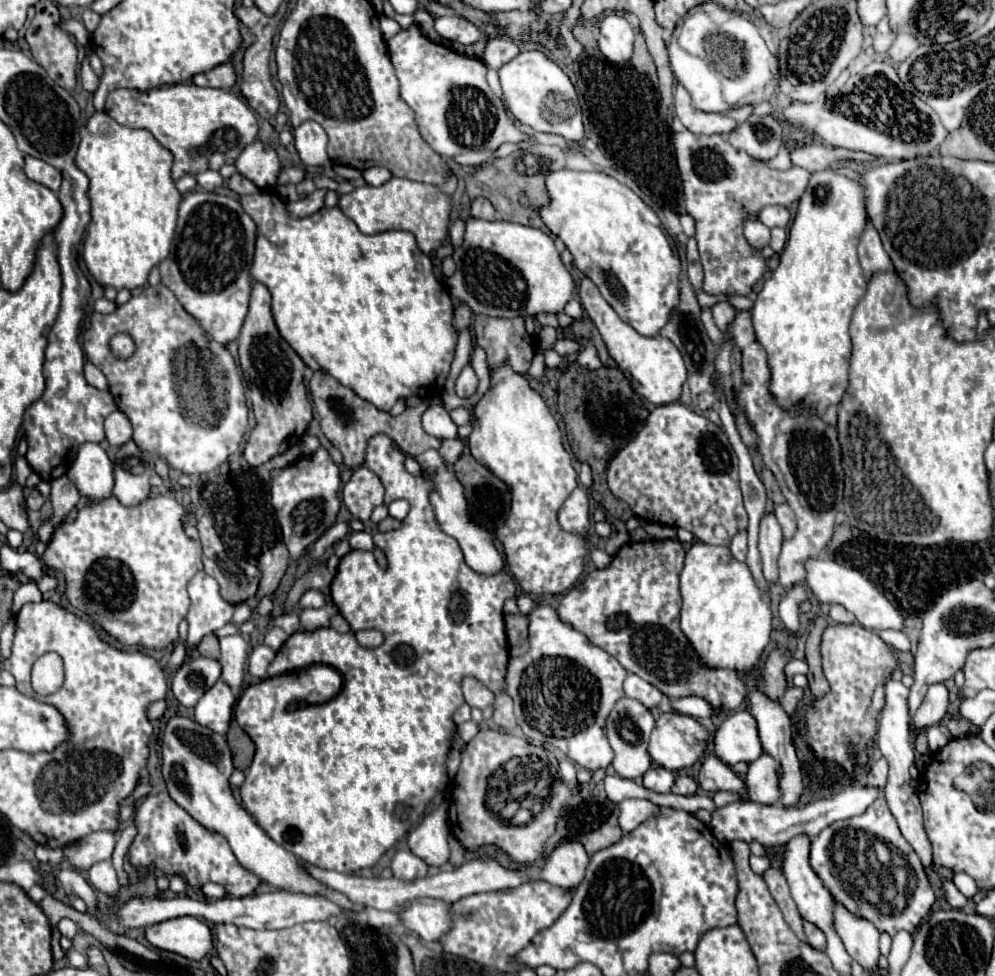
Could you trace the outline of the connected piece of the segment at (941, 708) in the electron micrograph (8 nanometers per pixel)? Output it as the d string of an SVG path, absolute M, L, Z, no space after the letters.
M942 683L932 685L918 711L912 715L912 727L922 731L926 727L938 725L940 719L946 715L946 709L948 709L948 689Z

